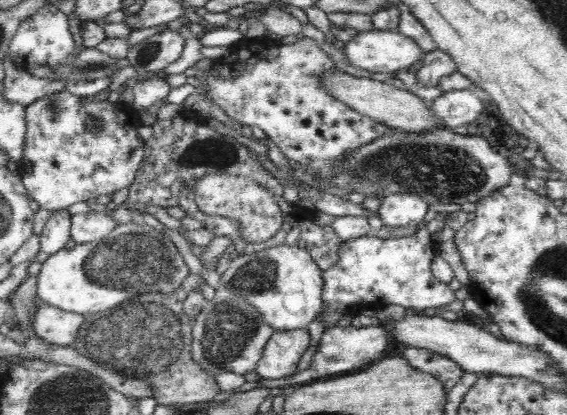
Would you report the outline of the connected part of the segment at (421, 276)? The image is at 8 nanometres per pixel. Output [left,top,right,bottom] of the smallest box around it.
[322,222,456,329]

